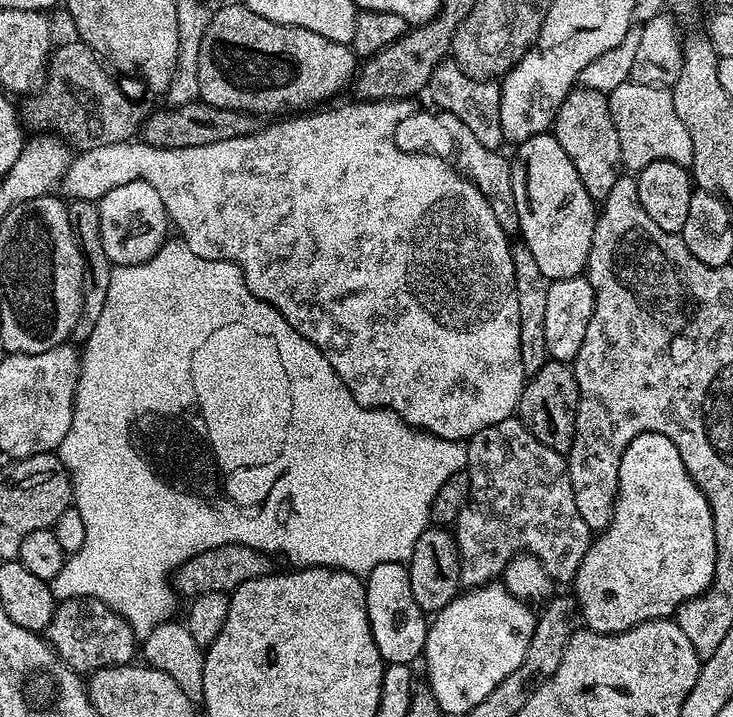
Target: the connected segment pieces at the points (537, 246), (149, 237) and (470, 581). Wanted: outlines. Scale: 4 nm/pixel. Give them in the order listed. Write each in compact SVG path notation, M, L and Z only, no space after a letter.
M551 131L519 141L516 160L511 161L514 202L520 223L519 237L534 254L540 276L551 282L581 275L587 269L594 226L598 215L594 197L582 186L574 162L562 150Z
M145 180L126 182L122 186L114 186L114 190L100 197L98 203L102 222L102 250L106 250L113 265L141 264L160 249L166 239L164 231L170 228L170 221L154 186Z
M509 418L498 422L494 426L486 426L482 430L478 430L467 441L466 447L468 449L468 466L466 471L470 478L470 494L468 495L468 501L462 510L462 514L456 519L454 525L456 545L460 551L461 585L465 589L470 589L480 588L483 584L493 583L497 578L503 577L504 568L517 554L536 556L554 581L559 582L561 585L562 583L571 585L575 581L578 566L588 549L590 531L586 522L578 514L578 507L575 506L574 490L571 489L571 480L568 477L567 459L561 453L550 450L550 446L542 446L542 442L538 442L538 438L534 438L534 434L530 434L530 430L526 430L526 426L518 418Z

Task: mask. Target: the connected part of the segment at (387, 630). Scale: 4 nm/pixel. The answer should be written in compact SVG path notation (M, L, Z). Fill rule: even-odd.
M386 562L374 566L366 576L366 606L370 630L385 665L412 664L421 659L428 637L429 617L418 606L403 563Z

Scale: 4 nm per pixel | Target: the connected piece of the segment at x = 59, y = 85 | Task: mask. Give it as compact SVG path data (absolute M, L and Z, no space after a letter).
M72 38L61 48L59 45L46 65L48 81L39 85L40 92L33 91L27 97L28 105L22 108L23 123L36 128L32 130L55 130L65 141L77 140L85 149L131 141L141 129L143 113L140 114L139 106L132 104L131 98L104 73L96 56L79 38Z

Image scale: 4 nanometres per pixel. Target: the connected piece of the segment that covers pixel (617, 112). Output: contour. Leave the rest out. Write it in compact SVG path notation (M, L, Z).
M629 82L607 93L607 97L610 118L614 118L618 130L618 146L622 146L622 164L629 173L638 174L650 162L659 160L691 165L694 142L690 142L690 130L674 110L674 98L667 87Z

